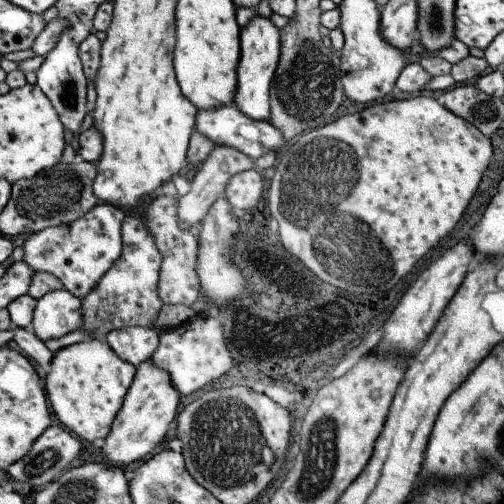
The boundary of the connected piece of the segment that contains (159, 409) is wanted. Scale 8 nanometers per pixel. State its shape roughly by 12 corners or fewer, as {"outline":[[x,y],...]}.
{"outline":[[150,360],[100,442],[123,467],[144,459],[176,417],[180,394]]}

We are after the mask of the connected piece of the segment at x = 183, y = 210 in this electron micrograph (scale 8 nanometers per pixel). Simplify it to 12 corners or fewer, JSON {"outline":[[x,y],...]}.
{"outline":[[214,145],[178,198],[181,229],[199,225],[227,181],[256,168],[236,148]]}

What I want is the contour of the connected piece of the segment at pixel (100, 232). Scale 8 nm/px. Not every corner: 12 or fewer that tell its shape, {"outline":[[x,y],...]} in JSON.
{"outline":[[123,211],[19,240],[35,272],[82,299],[121,254]]}

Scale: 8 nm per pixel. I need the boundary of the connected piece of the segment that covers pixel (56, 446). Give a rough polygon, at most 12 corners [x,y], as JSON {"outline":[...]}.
{"outline":[[49,425],[5,471],[43,486],[79,454],[77,438]]}

